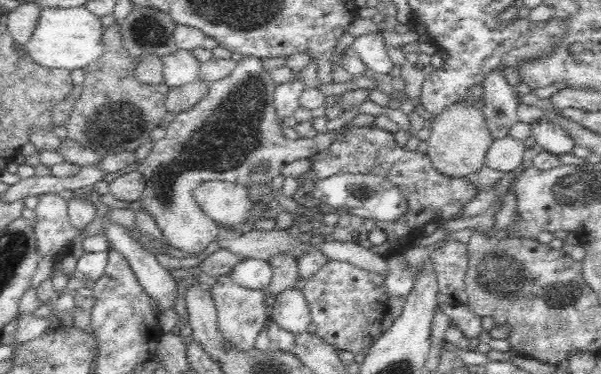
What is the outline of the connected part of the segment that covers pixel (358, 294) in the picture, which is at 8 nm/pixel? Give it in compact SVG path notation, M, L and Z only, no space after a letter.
M327 261L302 288L309 303L316 335L336 348L349 352L368 352L381 336L381 320L387 313L385 279L371 271L343 261Z

